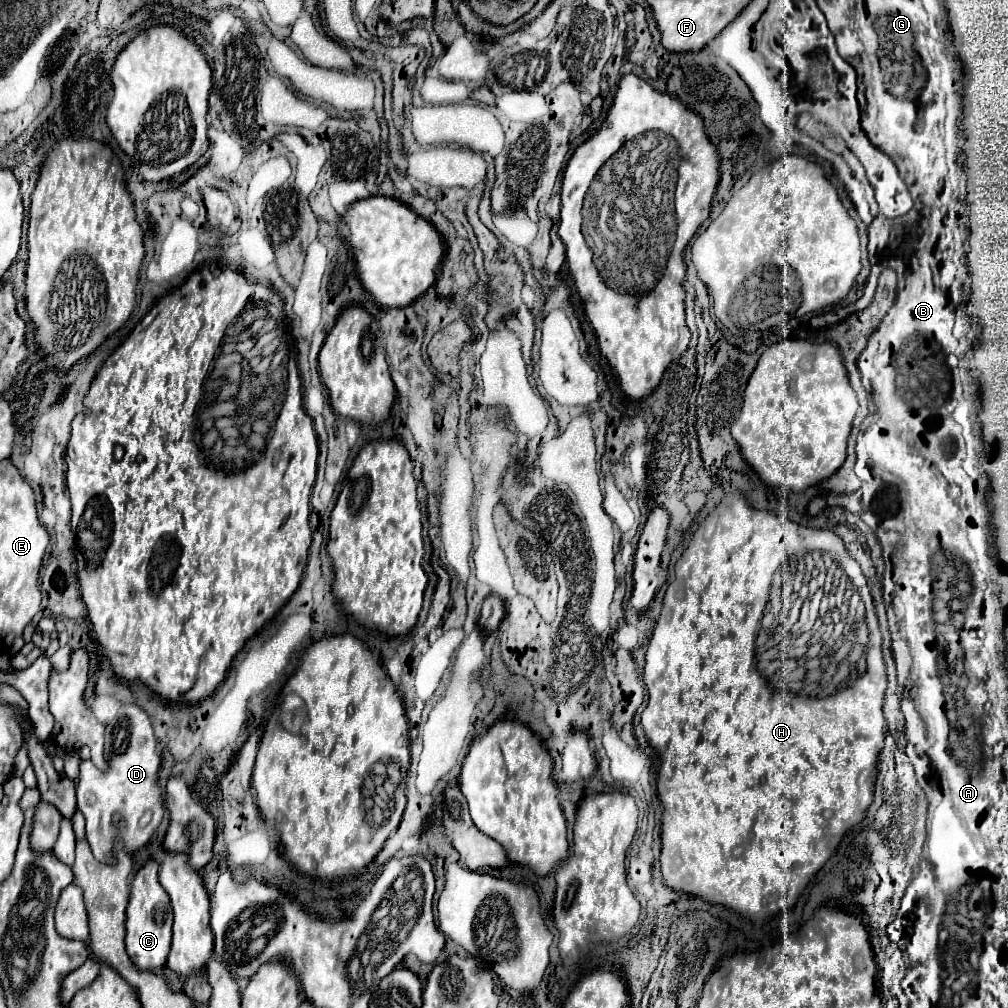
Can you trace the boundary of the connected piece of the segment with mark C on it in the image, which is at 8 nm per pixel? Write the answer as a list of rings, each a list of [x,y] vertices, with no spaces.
[[[149,860],[133,878],[131,882],[131,894],[129,894],[129,906],[127,906],[127,952],[133,964],[139,970],[157,970],[163,968],[171,950],[171,930],[173,930],[173,908],[169,902],[169,894],[159,884],[159,864],[155,860]]]

